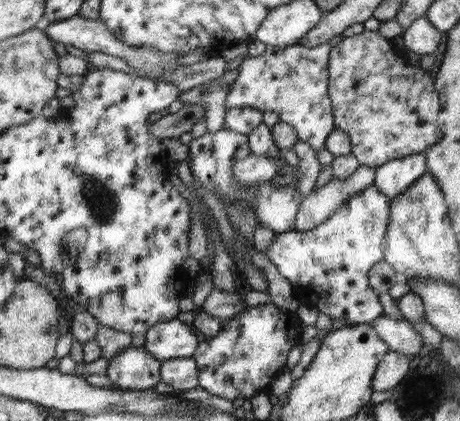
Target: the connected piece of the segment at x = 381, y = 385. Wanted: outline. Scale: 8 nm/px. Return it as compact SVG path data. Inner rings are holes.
M394 350L387 352L385 358L381 359L380 366L377 367L372 390L391 392L408 375L411 364L412 357L409 355Z

